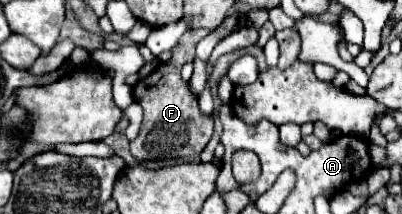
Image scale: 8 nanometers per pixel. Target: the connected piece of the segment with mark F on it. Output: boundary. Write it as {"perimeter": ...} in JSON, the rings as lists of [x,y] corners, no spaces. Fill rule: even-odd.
{"perimeter":[[[194,29],[186,31],[176,47],[172,49],[172,59],[168,63],[160,63],[148,77],[138,79],[132,87],[132,95],[136,103],[144,109],[144,119],[140,133],[134,141],[130,141],[130,151],[138,161],[158,159],[158,157],[190,157],[200,155],[202,149],[208,145],[214,129],[214,121],[208,115],[200,113],[198,97],[192,93],[188,81],[180,77],[180,69],[186,61],[194,61],[194,47],[196,43],[206,37],[208,29]],[[192,151],[192,153],[188,153]]]}

